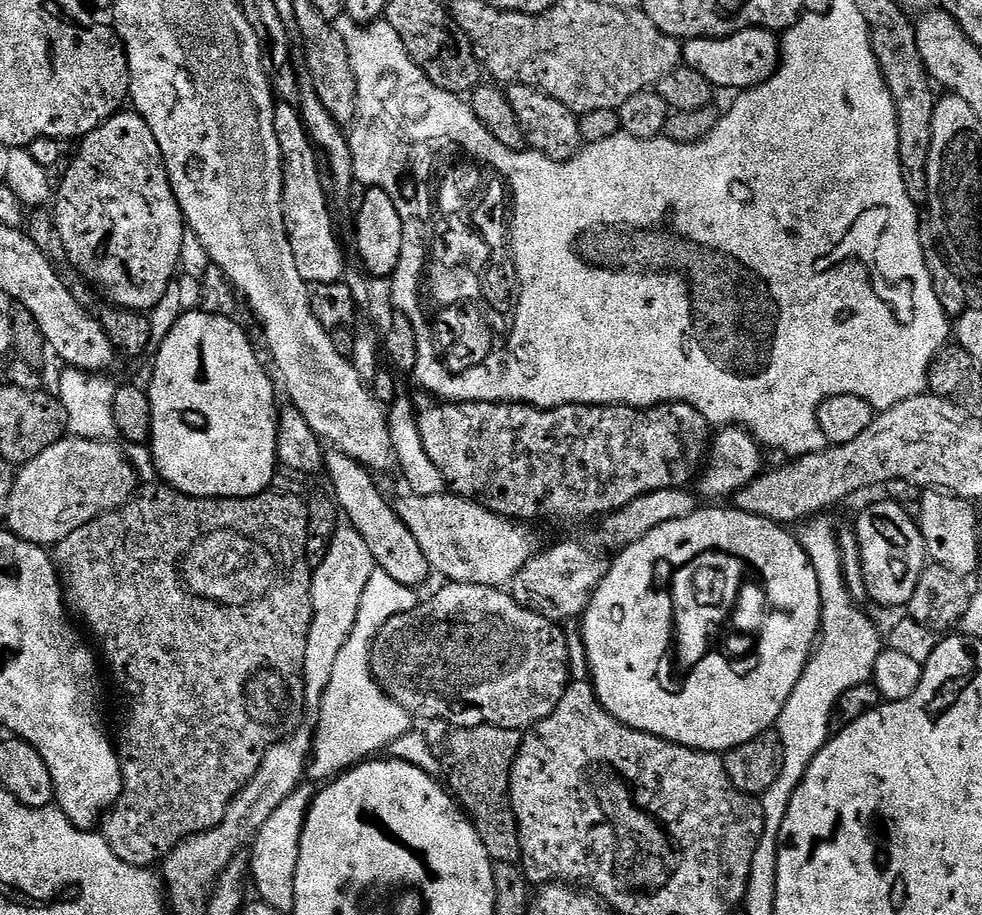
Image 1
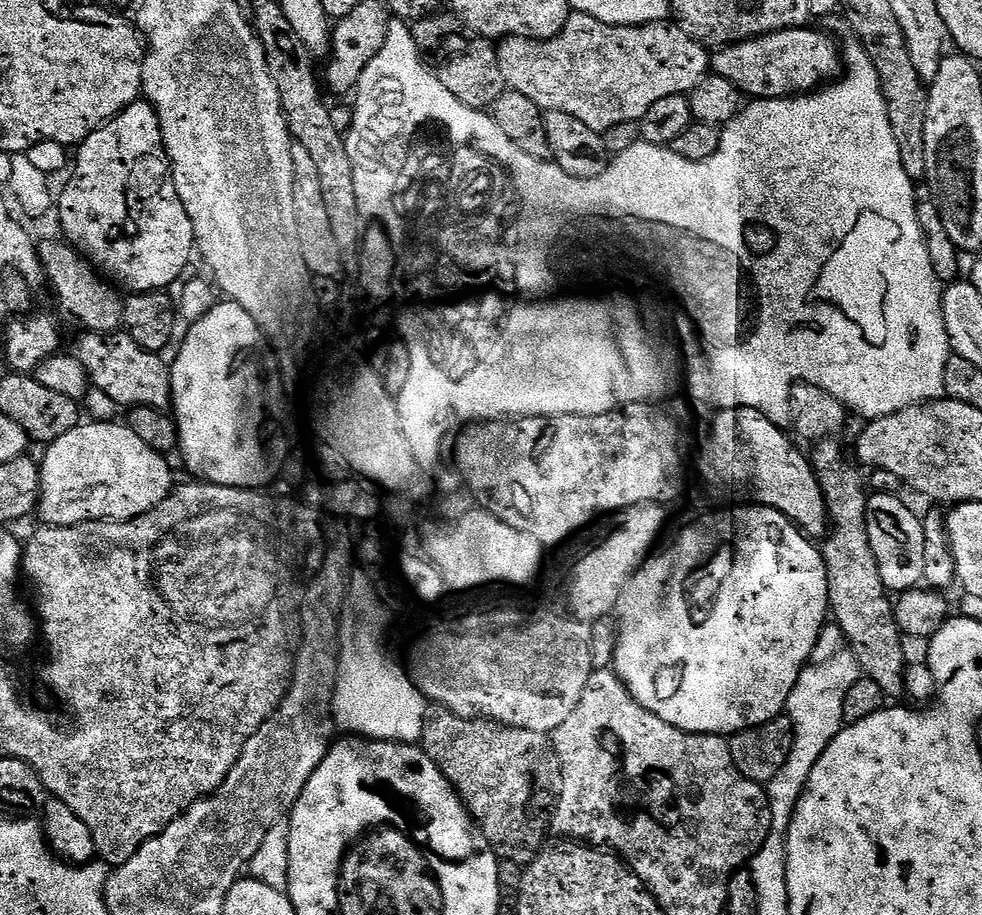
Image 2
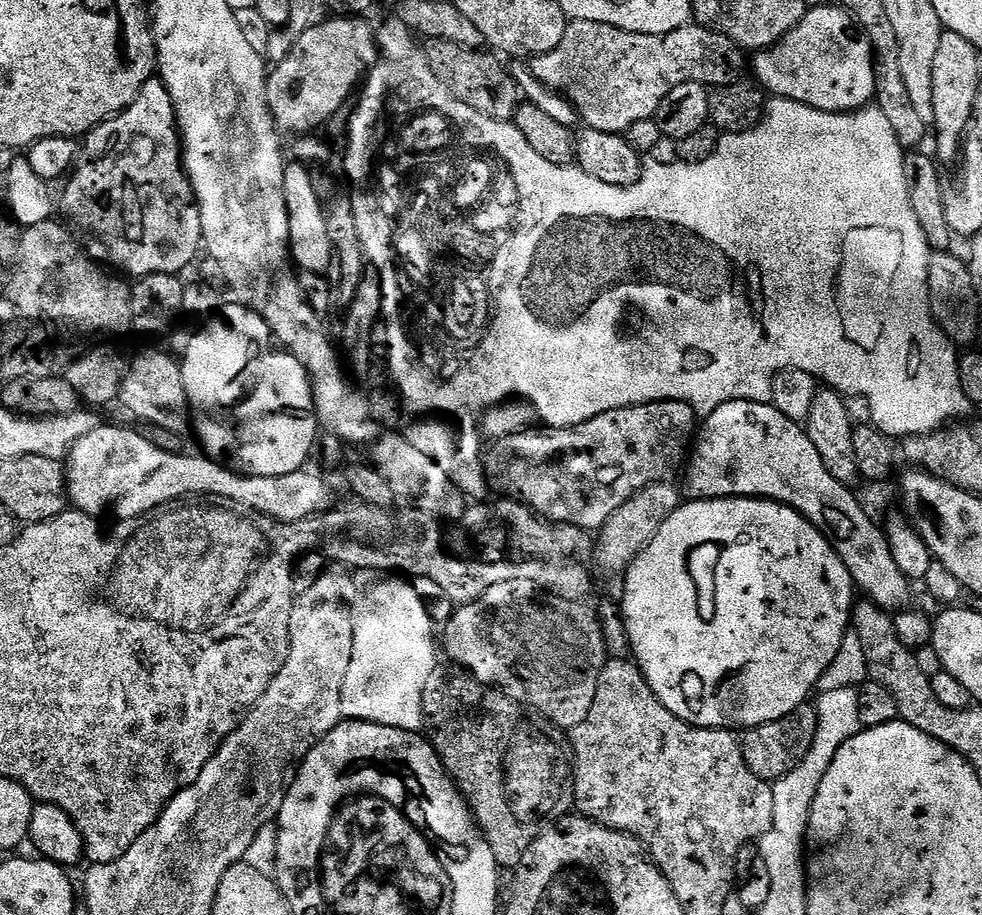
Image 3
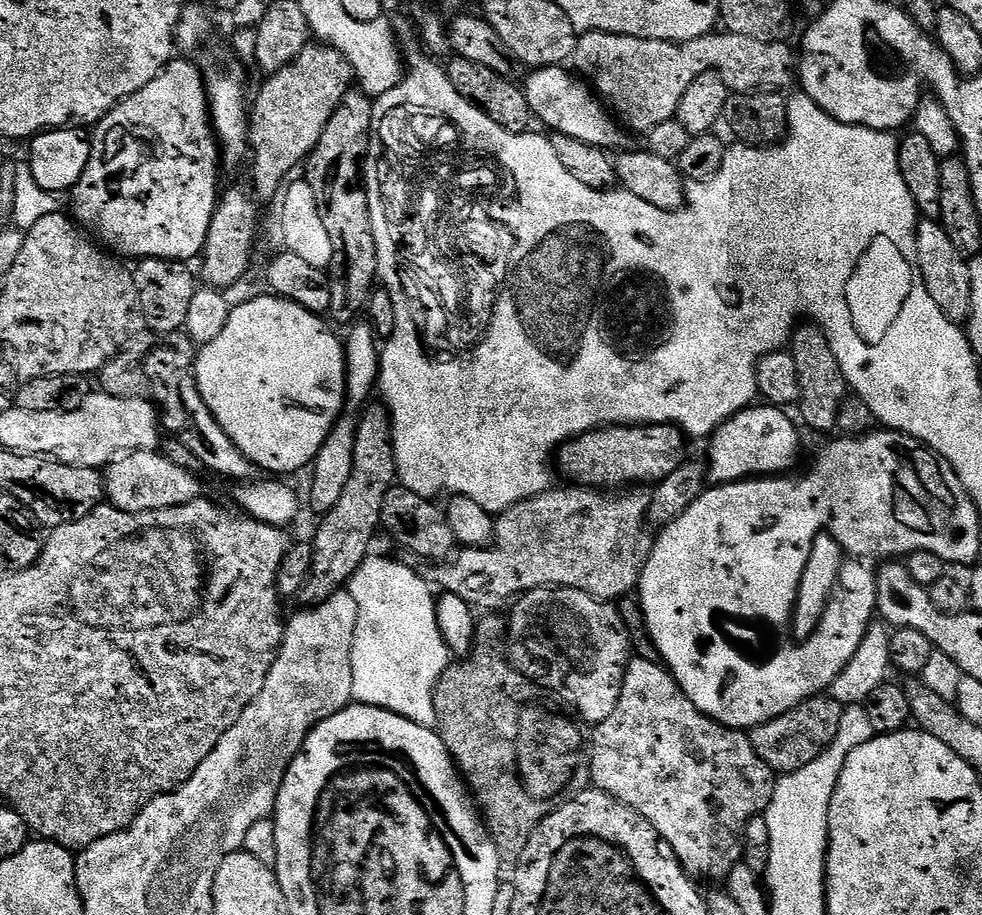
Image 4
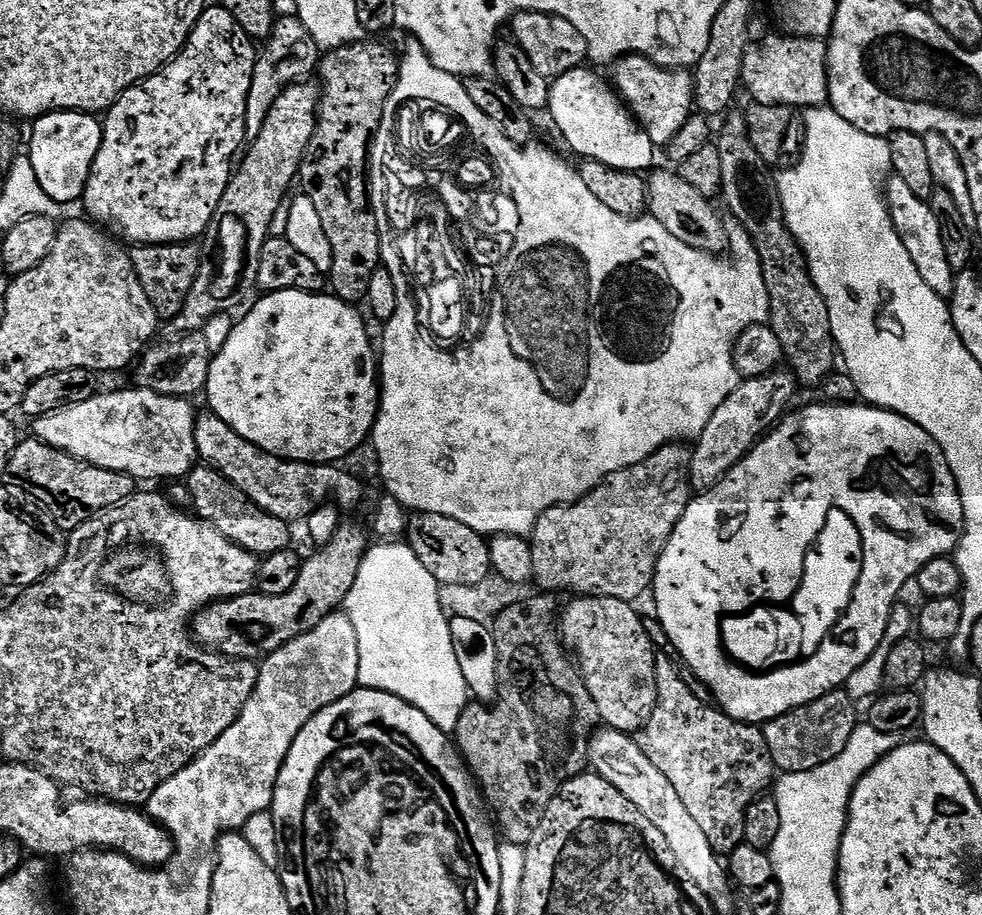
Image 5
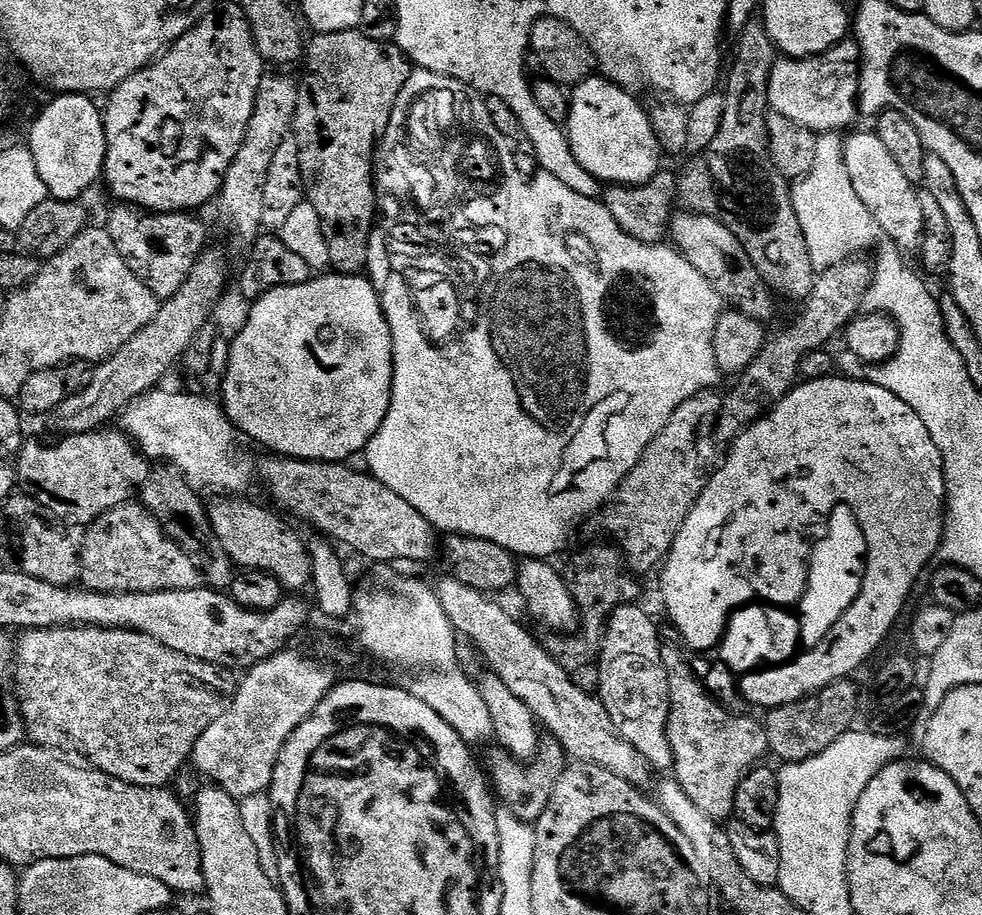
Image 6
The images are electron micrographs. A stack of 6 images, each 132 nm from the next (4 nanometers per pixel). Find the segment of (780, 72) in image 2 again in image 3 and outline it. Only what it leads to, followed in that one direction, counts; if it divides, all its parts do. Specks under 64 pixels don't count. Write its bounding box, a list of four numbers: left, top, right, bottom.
[755,6,876,114]

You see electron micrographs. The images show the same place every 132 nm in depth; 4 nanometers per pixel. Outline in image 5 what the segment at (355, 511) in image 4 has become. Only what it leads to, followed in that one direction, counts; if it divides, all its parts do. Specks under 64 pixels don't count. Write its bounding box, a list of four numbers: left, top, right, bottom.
[190,523,370,662]

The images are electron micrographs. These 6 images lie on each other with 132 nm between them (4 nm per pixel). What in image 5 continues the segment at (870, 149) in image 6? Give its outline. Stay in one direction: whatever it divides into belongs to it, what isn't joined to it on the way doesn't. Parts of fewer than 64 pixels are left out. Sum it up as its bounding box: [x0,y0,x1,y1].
[886,174,956,298]

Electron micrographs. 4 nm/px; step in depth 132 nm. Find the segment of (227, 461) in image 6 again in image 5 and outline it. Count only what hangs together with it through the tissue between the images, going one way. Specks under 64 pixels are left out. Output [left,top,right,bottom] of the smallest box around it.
[31,386,198,482]

